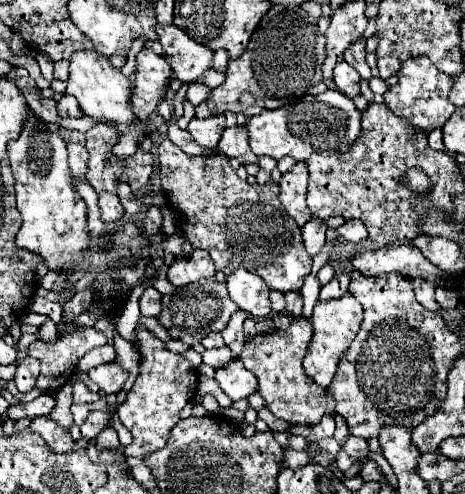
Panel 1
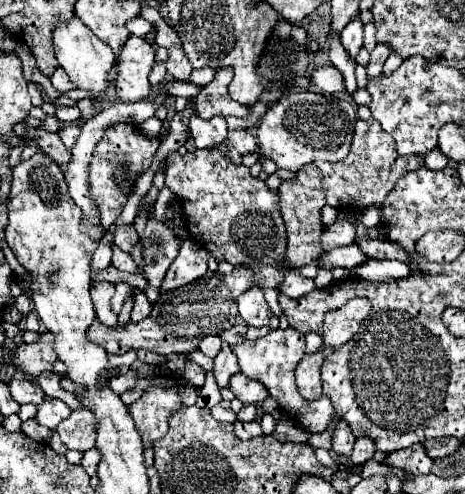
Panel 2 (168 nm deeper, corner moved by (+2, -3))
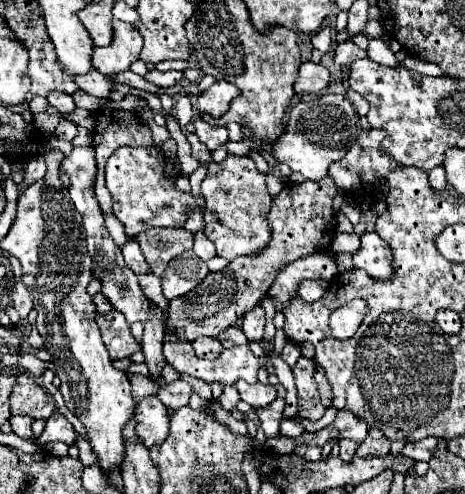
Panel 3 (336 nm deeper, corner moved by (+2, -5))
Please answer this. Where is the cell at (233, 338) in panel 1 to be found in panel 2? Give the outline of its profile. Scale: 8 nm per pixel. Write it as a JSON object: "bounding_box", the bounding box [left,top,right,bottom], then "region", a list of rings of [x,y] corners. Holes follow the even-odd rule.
{"bounding_box":[215,341,239,387],"region":[[[223,341],[223,347],[219,351],[219,355],[215,357],[215,377],[217,377],[217,385],[219,387],[227,387],[229,385],[229,379],[233,373],[239,371],[239,363],[237,363],[237,357],[233,355],[233,349],[229,343]]]}

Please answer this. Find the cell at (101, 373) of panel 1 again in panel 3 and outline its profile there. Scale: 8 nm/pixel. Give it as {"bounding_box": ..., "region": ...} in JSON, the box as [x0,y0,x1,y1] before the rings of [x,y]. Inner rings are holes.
{"bounding_box":[129,375,157,403],"region":[[[129,375],[129,381],[131,381],[131,387],[133,387],[133,399],[139,403],[143,397],[149,397],[149,395],[157,395],[157,383],[153,383],[151,377],[145,377],[145,375]]]}

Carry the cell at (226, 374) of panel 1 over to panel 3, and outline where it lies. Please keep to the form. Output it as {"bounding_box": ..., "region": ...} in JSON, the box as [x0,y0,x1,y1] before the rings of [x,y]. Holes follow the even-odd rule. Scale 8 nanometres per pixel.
{"bounding_box":[235,381,277,409],"region":[[[237,381],[235,387],[237,387],[241,399],[245,403],[249,403],[253,409],[267,407],[277,397],[277,389],[273,385],[263,385],[263,383],[253,383],[251,385],[251,383],[245,383],[245,381]]]}

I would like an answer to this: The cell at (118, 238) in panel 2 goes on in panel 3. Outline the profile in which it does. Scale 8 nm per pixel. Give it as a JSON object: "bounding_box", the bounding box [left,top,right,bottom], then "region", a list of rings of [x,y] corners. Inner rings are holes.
{"bounding_box":[123,239,151,275],"region":[[[129,239],[129,241],[125,243],[125,247],[123,247],[123,257],[125,257],[125,263],[127,263],[137,275],[141,275],[141,273],[151,273],[149,265],[147,265],[141,249],[139,249],[139,245],[137,245],[133,239]]]}

